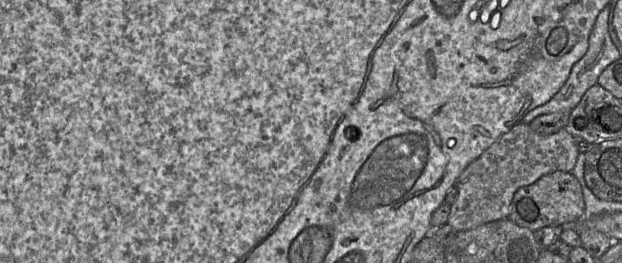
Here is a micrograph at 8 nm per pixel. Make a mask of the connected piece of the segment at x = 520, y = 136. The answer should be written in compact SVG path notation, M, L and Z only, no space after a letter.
M519 123L460 174L456 181L458 197L451 205L448 224L457 231L464 231L508 218L512 199L519 188L555 171L571 172L579 153L574 137L566 128L542 135L534 132L528 124Z

